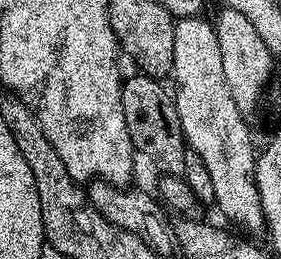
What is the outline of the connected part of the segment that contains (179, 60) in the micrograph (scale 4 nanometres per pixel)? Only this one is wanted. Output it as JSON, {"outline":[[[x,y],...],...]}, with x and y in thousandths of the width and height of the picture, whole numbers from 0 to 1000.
{"outline":[[[733,62],[705,66],[644,66],[623,85],[623,131],[616,135],[616,301],[623,297],[623,344],[616,328],[616,371],[623,378],[623,425],[644,459],[644,490],[651,494],[651,533],[665,544],[676,587],[698,591],[715,614],[715,629],[730,629],[730,660],[744,660],[744,691],[758,691],[758,753],[765,757],[765,792],[783,807],[815,849],[826,873],[847,876],[854,888],[875,892],[883,903],[907,900],[940,880],[936,803],[929,799],[929,768],[922,741],[907,718],[907,614],[915,602],[915,571],[893,548],[893,498],[879,486],[883,456],[851,432],[843,398],[829,398],[829,367],[815,367],[815,336],[801,320],[801,259],[786,259],[786,181],[772,181],[772,135],[765,131],[765,100],[747,77],[733,81]]]}

